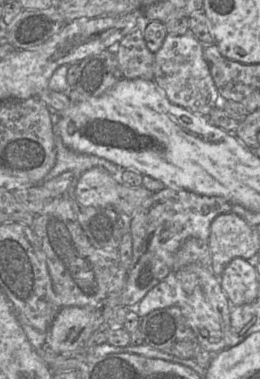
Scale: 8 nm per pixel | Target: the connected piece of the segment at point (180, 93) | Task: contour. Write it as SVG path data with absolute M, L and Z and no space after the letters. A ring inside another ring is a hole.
M190 32L185 35L167 34L161 48L154 53L154 81L173 104L186 108L194 113L208 116L218 106L220 95L204 58L204 45Z

